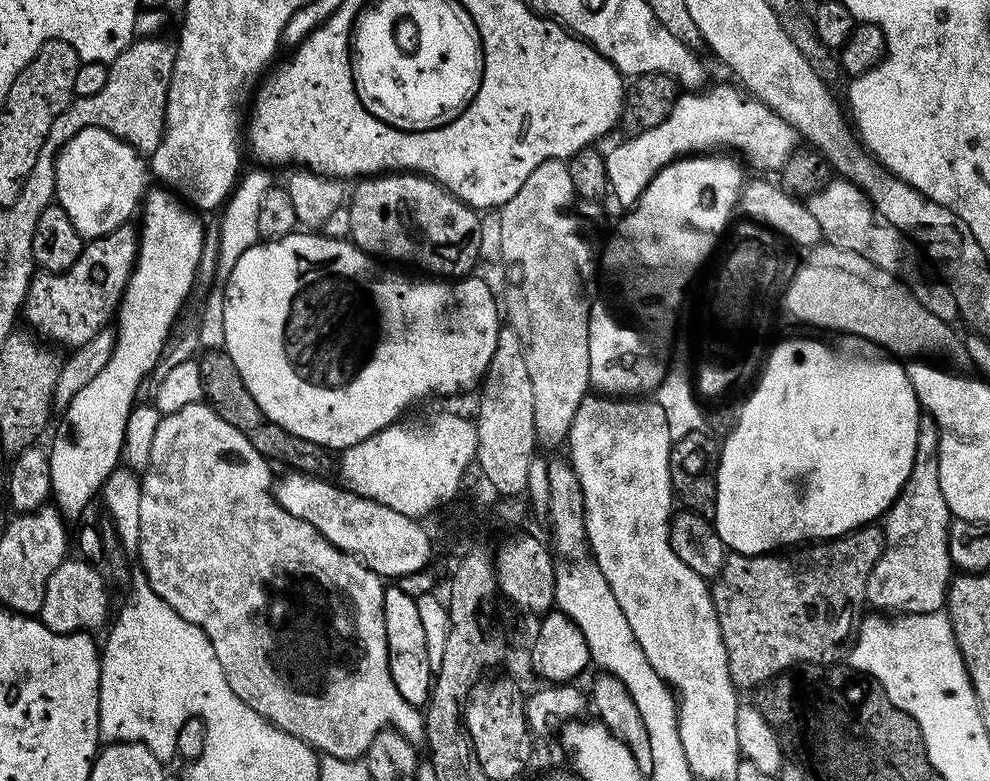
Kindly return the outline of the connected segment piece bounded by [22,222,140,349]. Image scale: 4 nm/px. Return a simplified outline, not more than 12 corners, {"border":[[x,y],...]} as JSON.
{"border":[[129,222],[65,272],[37,271],[22,316],[73,349],[115,317],[139,245]]}

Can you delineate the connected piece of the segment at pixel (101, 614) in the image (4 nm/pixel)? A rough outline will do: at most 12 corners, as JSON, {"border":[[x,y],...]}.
{"border":[[65,558],[38,619],[65,634],[103,629],[108,588],[95,563]]}

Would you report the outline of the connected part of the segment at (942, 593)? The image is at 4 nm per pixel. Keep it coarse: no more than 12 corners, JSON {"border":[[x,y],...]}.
{"border":[[940,432],[914,466],[882,520],[866,586],[884,614],[945,607],[954,579]]}

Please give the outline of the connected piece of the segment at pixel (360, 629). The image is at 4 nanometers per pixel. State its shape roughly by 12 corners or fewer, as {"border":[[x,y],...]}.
{"border":[[207,402],[161,415],[138,559],[238,698],[355,760],[424,718],[385,581]]}

